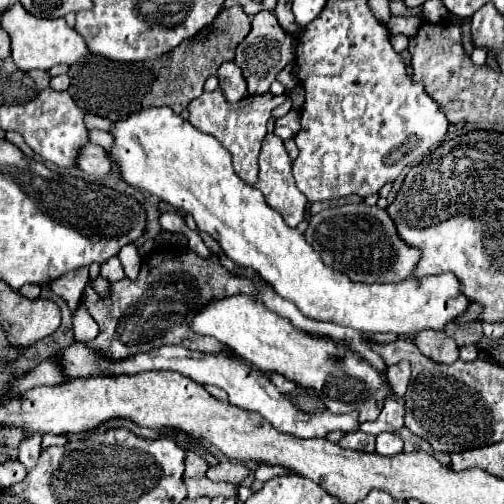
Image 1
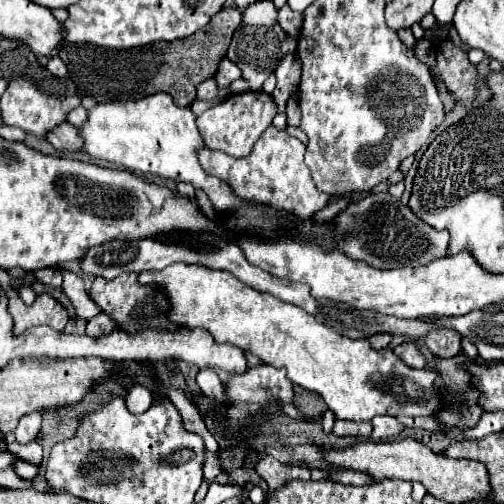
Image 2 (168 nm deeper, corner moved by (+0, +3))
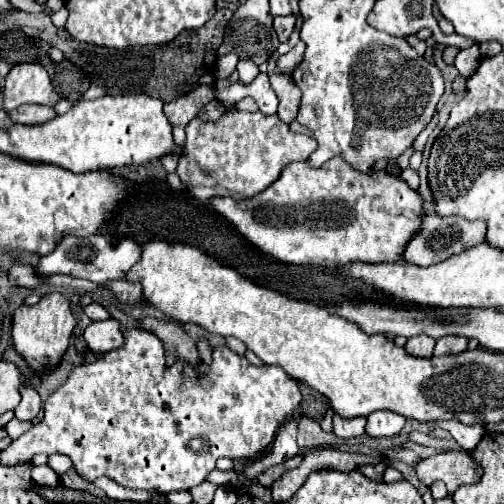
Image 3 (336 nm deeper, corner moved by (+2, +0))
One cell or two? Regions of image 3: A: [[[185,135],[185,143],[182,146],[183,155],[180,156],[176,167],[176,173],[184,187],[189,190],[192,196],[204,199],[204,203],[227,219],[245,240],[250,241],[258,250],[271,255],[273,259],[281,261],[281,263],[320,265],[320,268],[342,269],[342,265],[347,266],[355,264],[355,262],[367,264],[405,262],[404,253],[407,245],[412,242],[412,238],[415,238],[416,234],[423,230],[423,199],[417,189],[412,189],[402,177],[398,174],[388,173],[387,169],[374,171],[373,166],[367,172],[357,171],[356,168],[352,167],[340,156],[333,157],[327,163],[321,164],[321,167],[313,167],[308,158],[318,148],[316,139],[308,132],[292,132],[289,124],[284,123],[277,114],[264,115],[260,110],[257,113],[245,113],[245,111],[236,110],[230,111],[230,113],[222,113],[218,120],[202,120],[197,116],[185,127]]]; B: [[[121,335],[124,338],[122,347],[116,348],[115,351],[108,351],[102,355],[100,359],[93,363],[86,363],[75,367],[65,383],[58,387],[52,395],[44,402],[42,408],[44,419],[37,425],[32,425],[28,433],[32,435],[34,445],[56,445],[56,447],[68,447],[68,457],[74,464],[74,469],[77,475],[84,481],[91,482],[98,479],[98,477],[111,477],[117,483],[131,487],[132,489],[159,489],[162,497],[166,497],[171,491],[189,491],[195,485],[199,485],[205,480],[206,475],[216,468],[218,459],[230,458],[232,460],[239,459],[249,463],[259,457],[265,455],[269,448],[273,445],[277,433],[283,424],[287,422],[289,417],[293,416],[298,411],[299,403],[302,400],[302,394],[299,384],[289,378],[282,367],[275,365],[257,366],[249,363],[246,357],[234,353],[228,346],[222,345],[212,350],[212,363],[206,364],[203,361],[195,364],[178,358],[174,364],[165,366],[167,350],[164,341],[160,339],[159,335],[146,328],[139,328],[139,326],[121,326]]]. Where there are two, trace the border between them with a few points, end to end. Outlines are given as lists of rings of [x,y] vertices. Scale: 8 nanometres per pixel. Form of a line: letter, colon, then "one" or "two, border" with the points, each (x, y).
A: two, border (307, 160), (292, 161), (266, 188), (247, 198), (209, 197), (204, 199)
B: one

